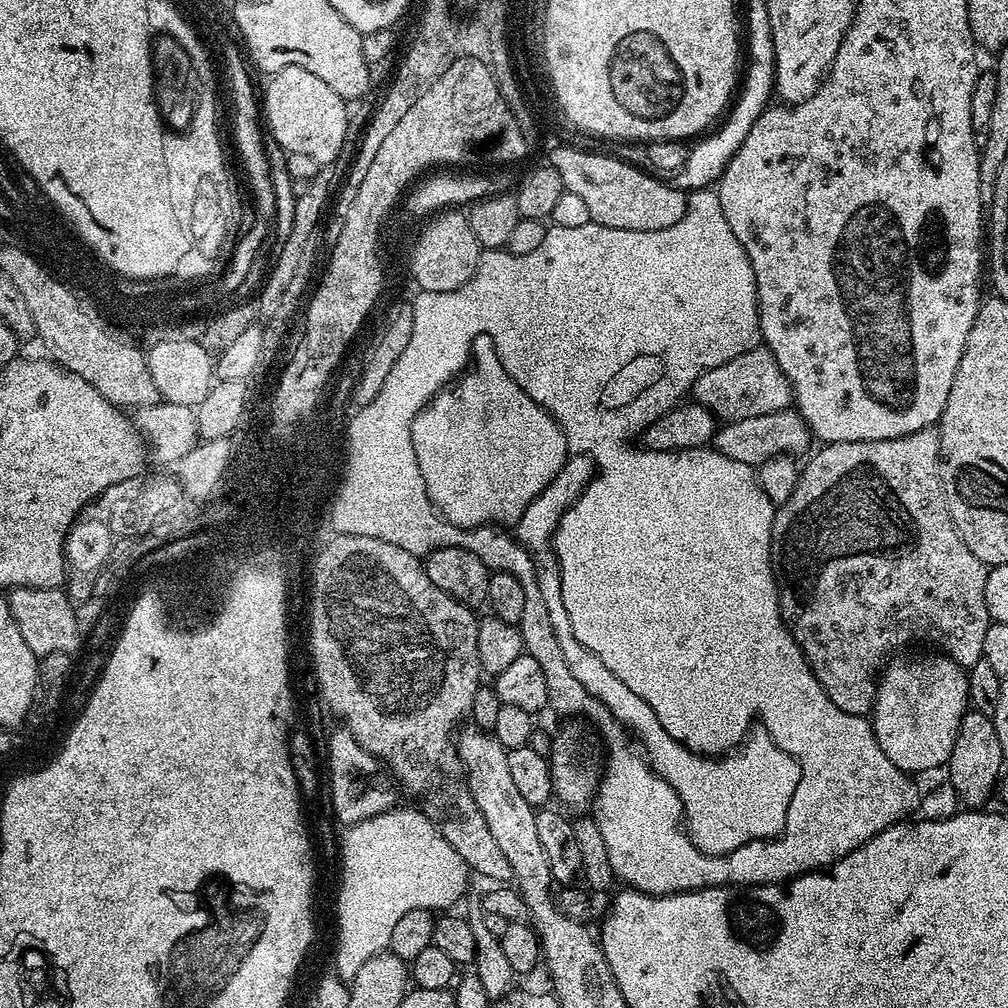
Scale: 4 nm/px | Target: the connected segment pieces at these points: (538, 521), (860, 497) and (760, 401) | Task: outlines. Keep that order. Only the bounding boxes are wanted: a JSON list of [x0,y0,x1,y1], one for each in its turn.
[[514,472,800,856],[771,427,990,717],[690,346,793,422]]

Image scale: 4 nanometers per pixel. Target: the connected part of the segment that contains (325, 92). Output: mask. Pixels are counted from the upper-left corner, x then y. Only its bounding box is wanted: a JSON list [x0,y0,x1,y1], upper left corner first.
[262,66,350,166]

